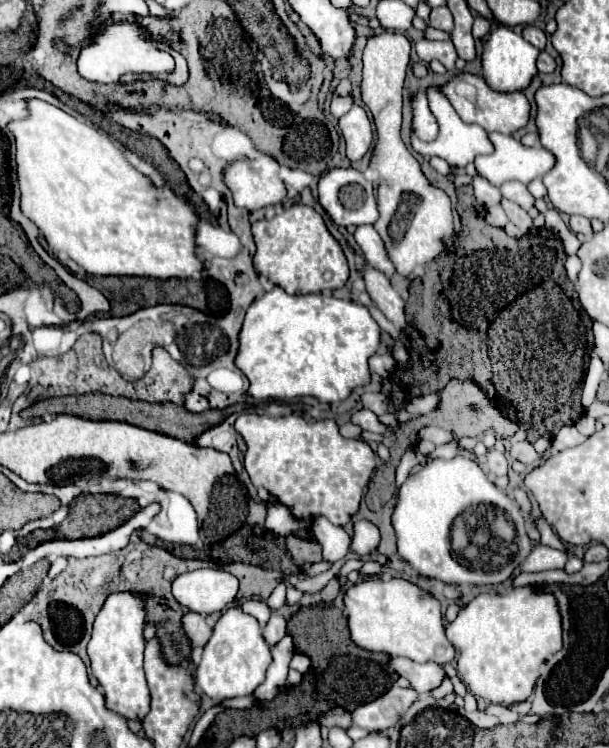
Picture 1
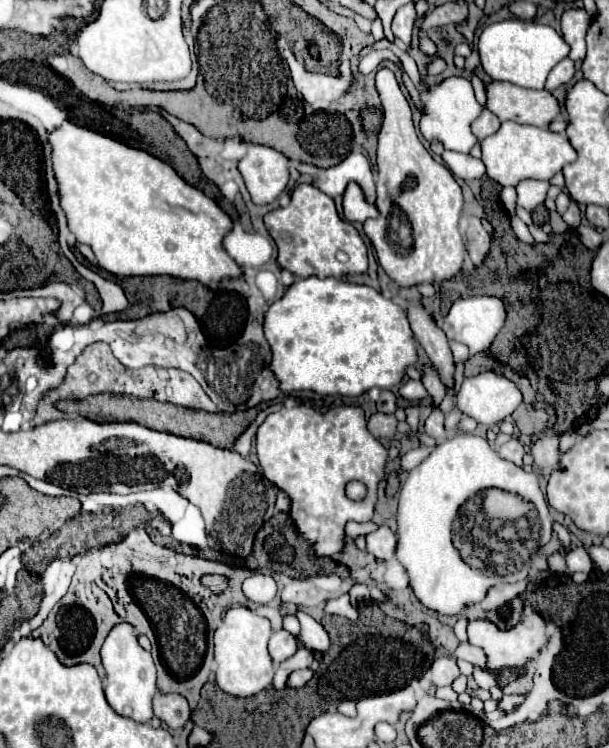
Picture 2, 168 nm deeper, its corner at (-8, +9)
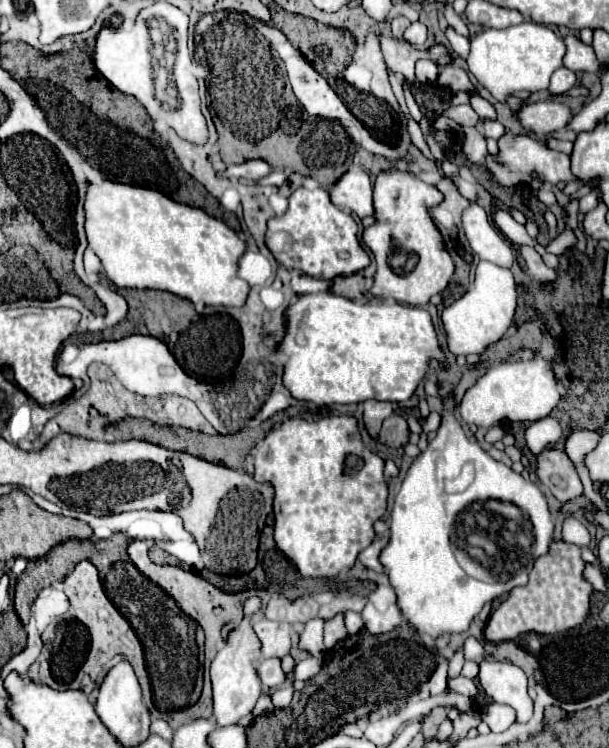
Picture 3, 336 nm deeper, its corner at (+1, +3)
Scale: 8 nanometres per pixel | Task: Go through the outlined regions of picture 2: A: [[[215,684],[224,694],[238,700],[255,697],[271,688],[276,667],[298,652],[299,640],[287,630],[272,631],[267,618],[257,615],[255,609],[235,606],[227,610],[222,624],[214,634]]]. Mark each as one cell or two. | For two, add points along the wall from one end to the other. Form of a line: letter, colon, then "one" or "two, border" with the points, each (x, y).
A: two, border (273, 632), (268, 639), (267, 651), (275, 667)

